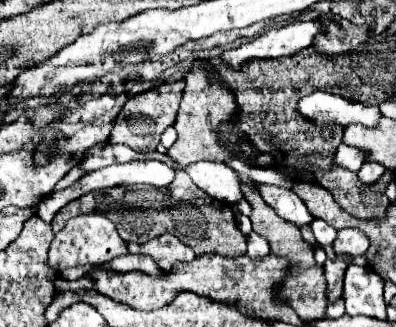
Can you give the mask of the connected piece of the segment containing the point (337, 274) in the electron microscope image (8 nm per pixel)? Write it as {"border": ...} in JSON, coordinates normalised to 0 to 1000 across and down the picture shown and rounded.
{"border":[[[854,777],[843,795],[823,795],[818,801],[818,826],[823,826],[826,887],[823,902],[828,930],[854,917],[864,905],[864,869],[869,869],[869,832],[874,820],[889,807],[879,777]]]}

